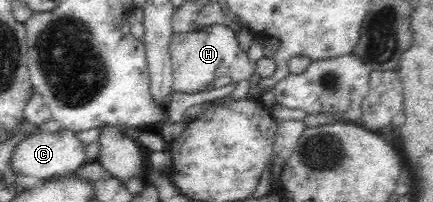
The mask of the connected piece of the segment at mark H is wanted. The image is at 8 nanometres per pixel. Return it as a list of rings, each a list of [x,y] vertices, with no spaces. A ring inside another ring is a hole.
[[[214,24],[200,27],[190,34],[178,34],[171,36],[170,55],[172,55],[172,72],[174,75],[174,92],[194,93],[212,84],[217,76],[230,76],[236,82],[249,82],[250,78],[257,74],[256,65],[248,59],[246,52],[240,49],[236,37],[231,29],[224,25]]]

